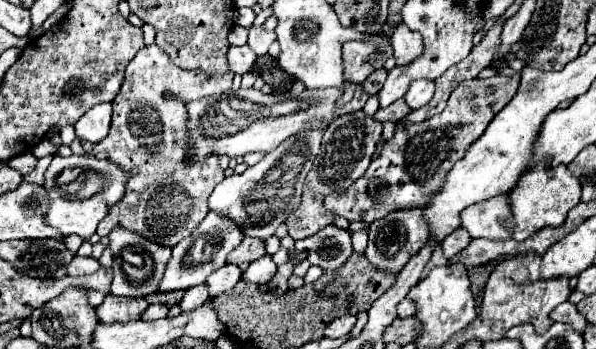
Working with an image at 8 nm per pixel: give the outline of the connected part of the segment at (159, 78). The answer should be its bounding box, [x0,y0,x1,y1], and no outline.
[88,44,232,248]

